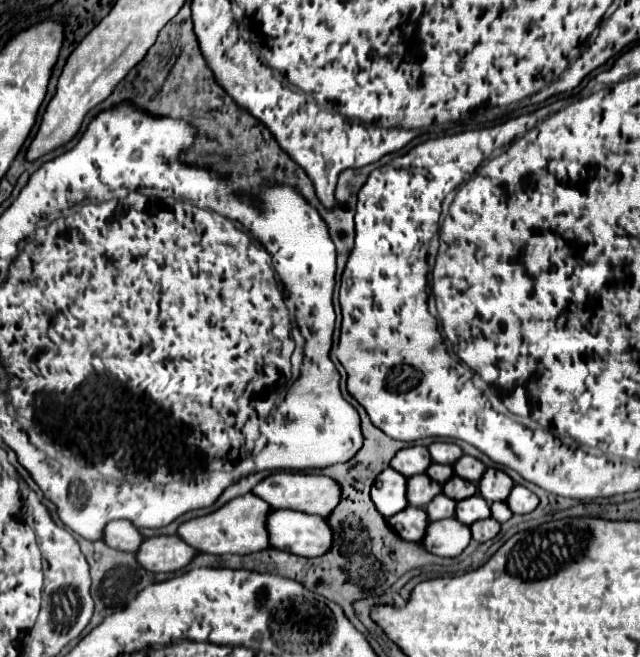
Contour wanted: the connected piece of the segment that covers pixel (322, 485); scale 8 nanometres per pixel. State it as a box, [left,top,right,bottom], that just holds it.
[252,472,340,518]

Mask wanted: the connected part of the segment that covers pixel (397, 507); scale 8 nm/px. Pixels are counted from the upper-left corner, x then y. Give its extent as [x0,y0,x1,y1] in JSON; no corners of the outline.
[372,468,408,518]

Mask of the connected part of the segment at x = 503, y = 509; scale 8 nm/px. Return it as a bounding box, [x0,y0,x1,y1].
[490,502,512,522]

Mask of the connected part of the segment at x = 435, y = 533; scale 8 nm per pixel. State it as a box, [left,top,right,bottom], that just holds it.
[420,518,470,558]

